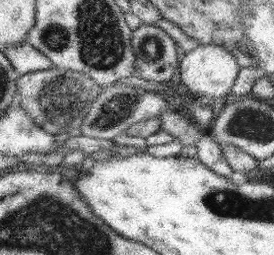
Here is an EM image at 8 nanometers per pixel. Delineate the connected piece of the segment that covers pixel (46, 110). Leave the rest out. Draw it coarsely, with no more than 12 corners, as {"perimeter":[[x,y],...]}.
{"perimeter":[[53,67],[17,80],[17,104],[53,135],[77,129],[102,87]]}

